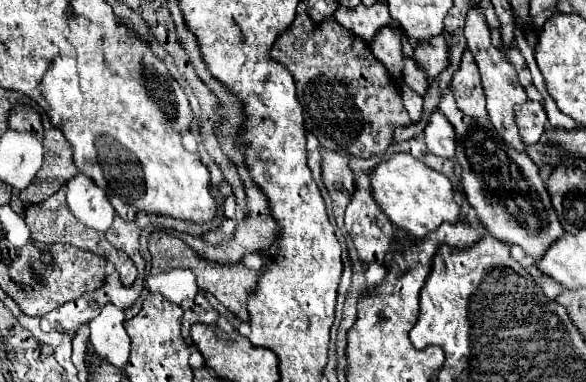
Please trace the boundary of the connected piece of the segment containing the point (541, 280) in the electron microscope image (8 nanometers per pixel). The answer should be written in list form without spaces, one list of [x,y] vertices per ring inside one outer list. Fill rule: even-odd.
[[[528,266],[528,272],[530,272],[530,276],[536,280],[536,284],[542,288],[542,292],[546,294],[546,298],[556,300],[556,296],[560,296],[560,294],[564,292],[564,288],[562,288],[558,282],[554,282],[554,280],[548,278],[546,274],[542,274],[536,266]]]

